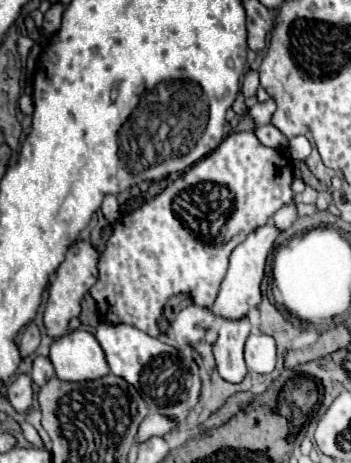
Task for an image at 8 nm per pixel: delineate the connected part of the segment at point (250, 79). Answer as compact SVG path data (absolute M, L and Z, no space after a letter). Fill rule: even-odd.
M248 71L244 75L244 81L242 81L242 93L244 93L244 97L254 97L258 85L260 85L258 83L258 73L256 71Z

